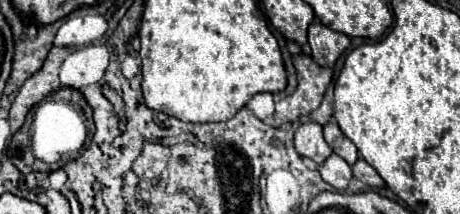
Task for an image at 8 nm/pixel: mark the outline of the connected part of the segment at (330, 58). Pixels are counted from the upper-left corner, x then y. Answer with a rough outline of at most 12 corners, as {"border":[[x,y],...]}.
{"border":[[314,22],[308,28],[312,58],[332,68],[350,38]]}

